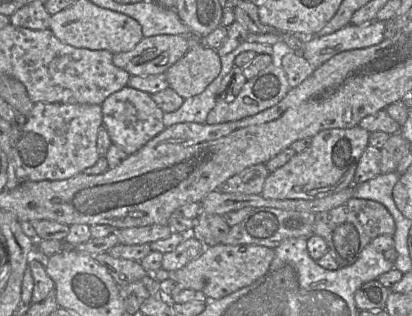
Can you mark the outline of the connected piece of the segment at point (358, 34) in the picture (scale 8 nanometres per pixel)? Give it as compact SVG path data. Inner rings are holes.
M375 20L361 25L349 24L328 35L307 37L302 56L315 70L343 51L367 48L382 42L385 23Z

